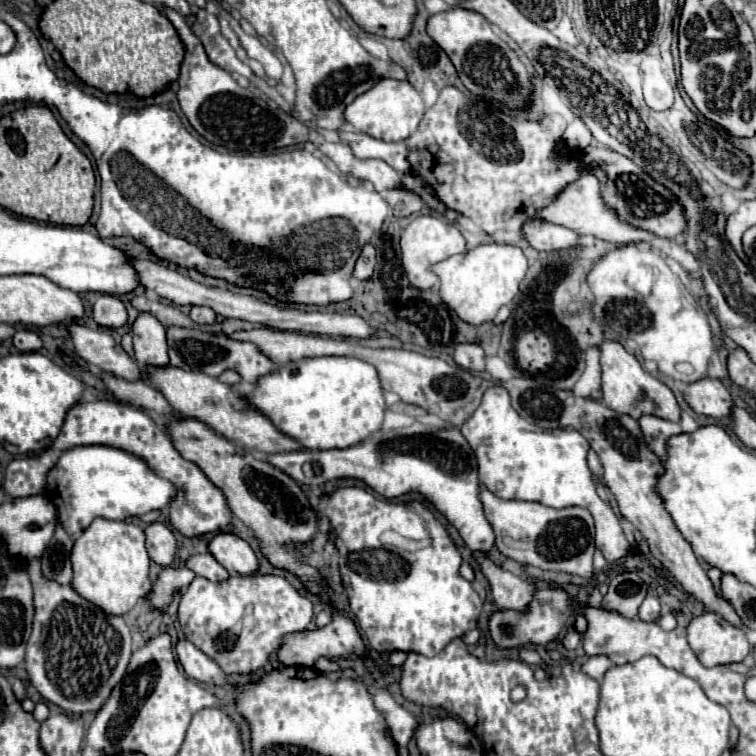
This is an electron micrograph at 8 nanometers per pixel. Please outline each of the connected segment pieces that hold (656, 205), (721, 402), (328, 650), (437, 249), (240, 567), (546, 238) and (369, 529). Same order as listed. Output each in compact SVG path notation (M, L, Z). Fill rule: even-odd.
M589 146L589 148L585 148L585 158L583 160L591 168L599 166L609 174L609 180L603 188L603 200L607 202L607 206L615 208L617 214L623 220L627 220L633 226L645 228L653 234L665 236L665 238L681 236L687 230L685 208L679 204L675 194L671 190L667 190L665 186L659 186L659 182L655 182L641 166L631 162L627 156L623 156L615 150L609 150L609 148Z
M709 376L701 378L699 382L687 384L683 398L697 414L705 414L713 418L729 416L729 410L733 406L729 390L721 384L721 380Z
M333 614L333 622L323 626L323 628L315 628L315 630L301 630L295 634L285 634L283 642L277 650L277 660L283 666L313 666L317 658L327 656L331 660L339 658L339 656L349 656L349 654L357 654L357 656L365 656L367 648L357 632L357 626L353 624L351 618L347 616L337 616Z
M431 214L417 216L401 234L401 262L403 262L403 268L407 272L409 282L415 288L421 288L421 290L427 290L427 288L431 288L439 282L437 274L431 272L431 266L449 258L449 256L453 256L453 254L459 254L459 252L465 252L463 234L453 224L447 224L447 222L443 222L443 220L439 220L437 216L431 216Z
M217 534L209 542L209 552L215 556L215 560L229 570L229 574L255 574L259 570L259 558L253 552L253 548L233 534Z
M541 218L525 222L523 238L527 238L527 242L537 250L563 250L579 246L579 234L575 230L543 222Z
M349 486L349 488L335 488L331 494L323 494L319 498L319 504L317 504L317 518L327 518L327 522L331 524L331 540L339 552L339 572L341 572L341 578L343 578L343 586L345 586L345 592L347 592L347 598L349 598L349 606L351 606L351 612L355 614L357 618L357 624L359 628L365 632L367 640L369 640L369 646L377 652L383 652L383 650L401 650L401 652L417 652L417 654L423 654L423 656L435 656L439 654L451 640L455 638L461 638L465 632L473 630L477 626L477 618L481 614L481 598L479 594L473 590L473 586L459 574L459 568L461 568L461 554L455 546L455 542L451 540L447 528L439 522L439 518L435 516L433 510L429 510L423 502L415 500L415 502L409 502L409 504L401 504L401 502L389 502L389 500L379 500L377 496L373 496L371 492L367 492L365 488L361 486ZM385 532L397 532L399 536L407 538L407 540L423 540L423 548L421 550L415 550L415 552L407 552L403 548L397 548L397 546L391 546L391 544L383 544L381 536Z

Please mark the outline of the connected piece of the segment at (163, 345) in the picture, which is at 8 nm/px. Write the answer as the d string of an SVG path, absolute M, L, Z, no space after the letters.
M139 312L137 320L131 326L135 358L141 366L167 366L167 338L165 326L149 312Z

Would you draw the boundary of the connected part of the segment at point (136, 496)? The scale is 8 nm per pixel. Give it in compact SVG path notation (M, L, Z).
M75 446L63 452L57 464L47 472L47 500L49 492L51 500L55 500L53 506L57 508L59 524L71 536L79 536L95 518L125 520L131 516L143 516L145 512L167 506L175 496L173 484L155 476L143 460L109 446Z

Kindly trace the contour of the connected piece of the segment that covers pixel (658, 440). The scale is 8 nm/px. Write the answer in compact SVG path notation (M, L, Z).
M643 416L639 420L641 430L645 434L645 440L649 444L649 448L661 458L665 460L667 456L667 440L675 434L683 434L681 426L663 418L655 418L655 416Z

